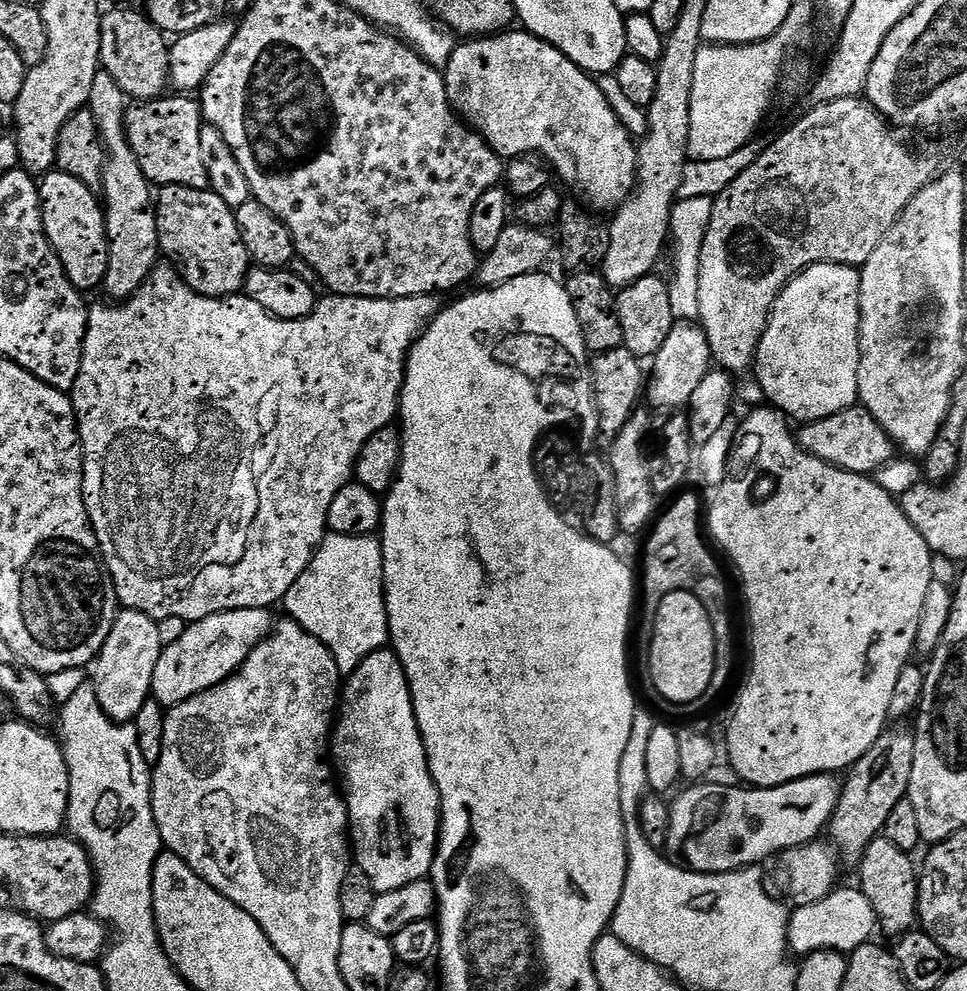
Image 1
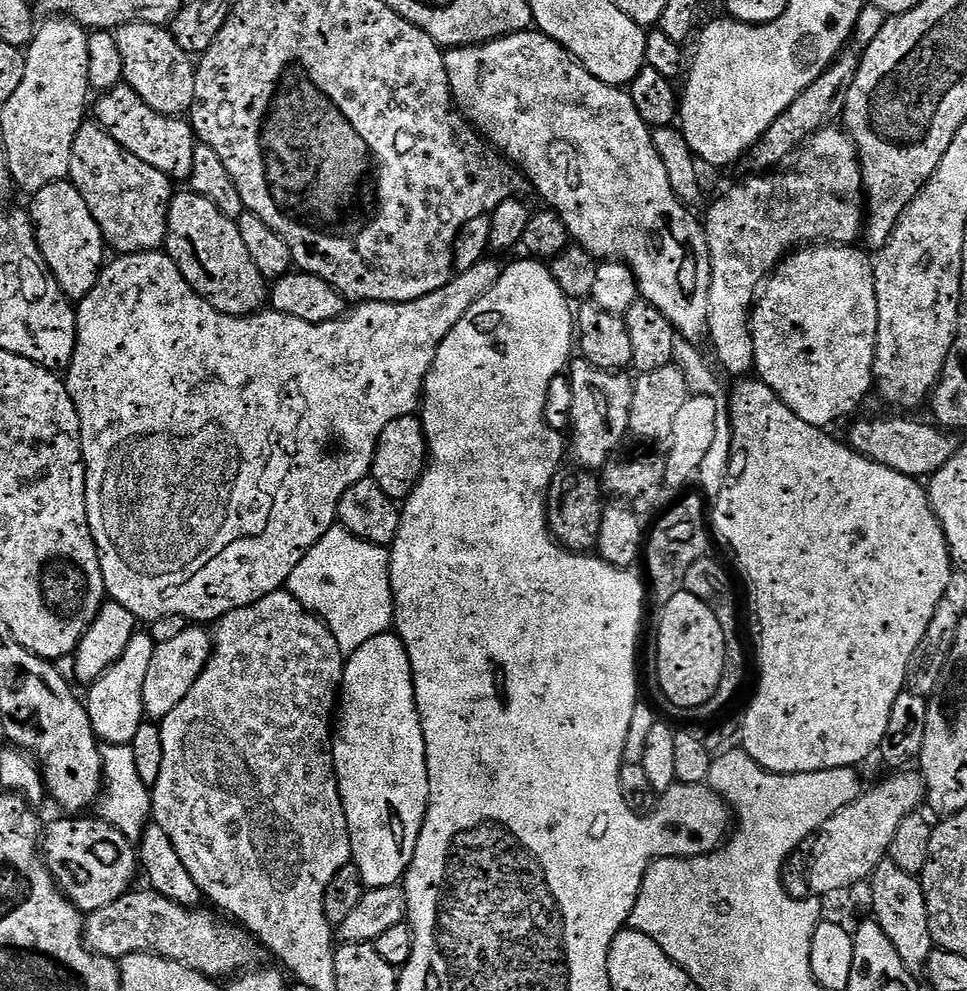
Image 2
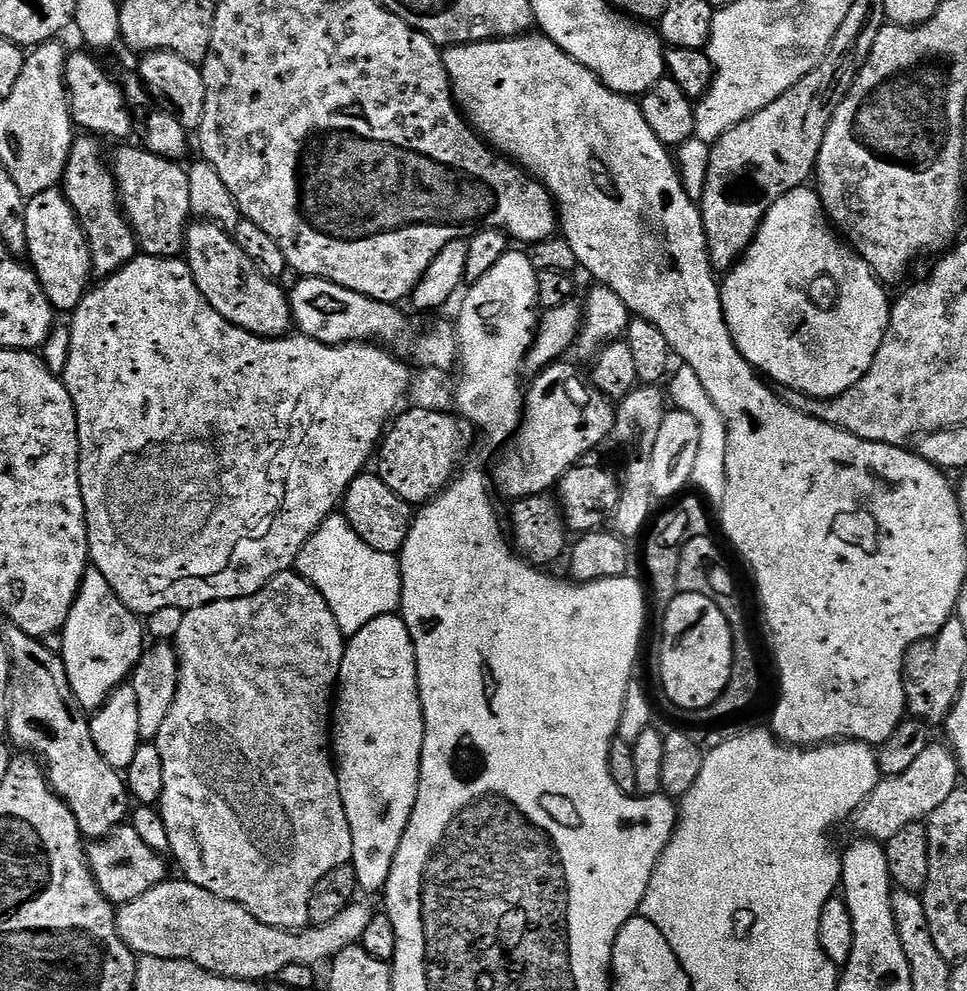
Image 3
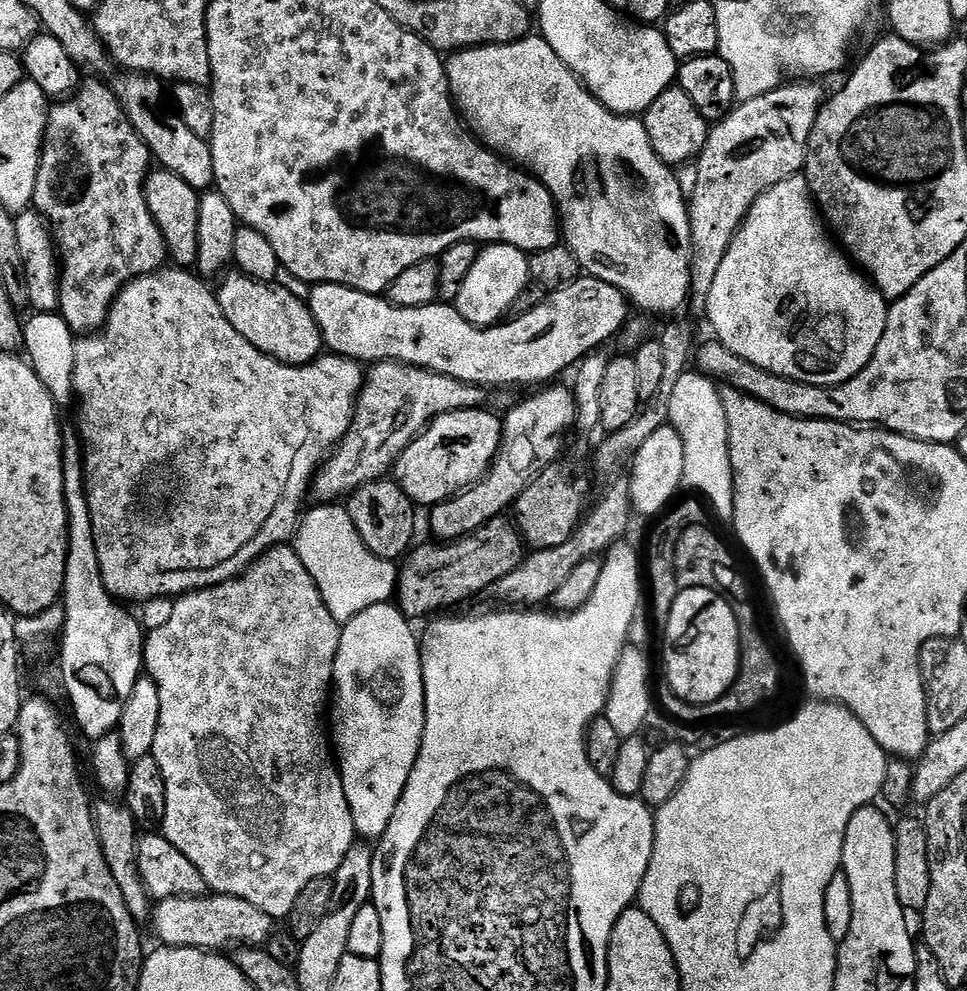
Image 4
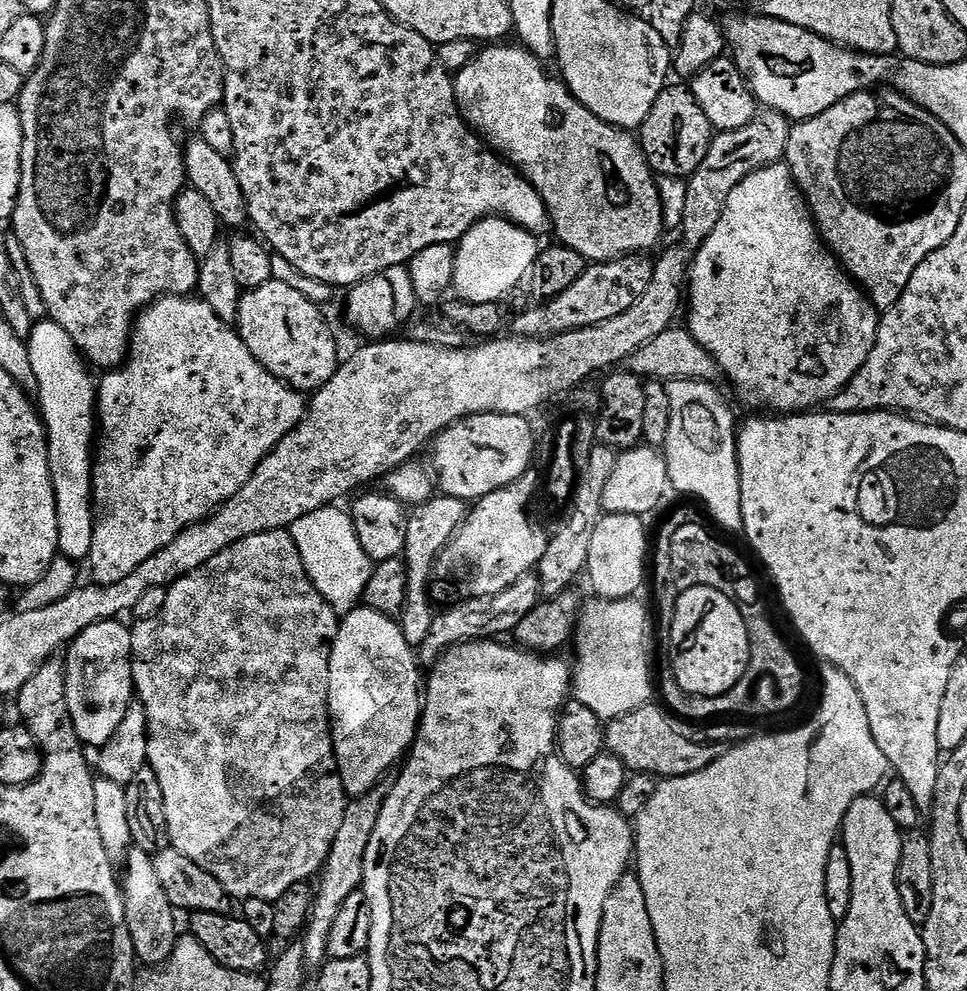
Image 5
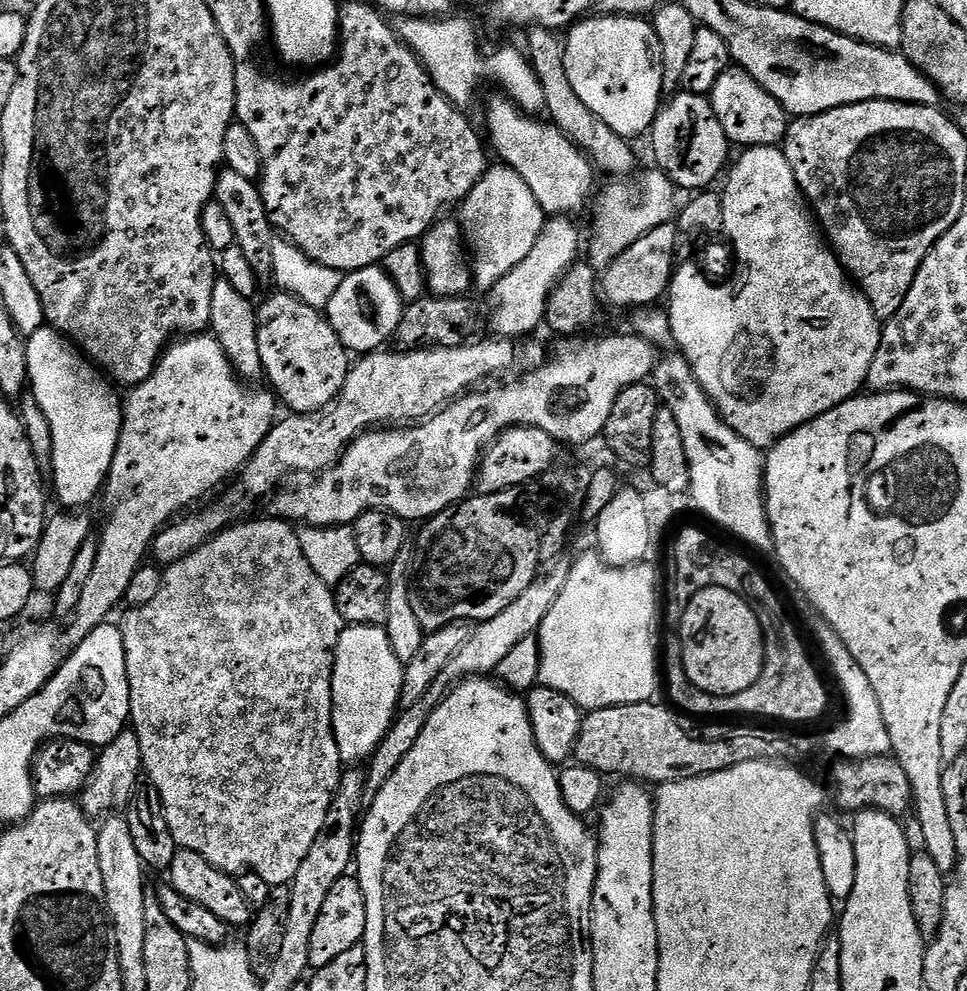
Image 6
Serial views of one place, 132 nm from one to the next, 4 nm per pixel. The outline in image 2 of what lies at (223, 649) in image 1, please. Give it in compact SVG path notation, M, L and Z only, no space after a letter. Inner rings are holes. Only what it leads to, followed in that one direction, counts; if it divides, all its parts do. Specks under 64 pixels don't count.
M189 626L182 630L170 642L162 642L156 645L154 658L150 658L150 667L146 673L146 683L142 685L142 702L144 703L144 715L149 721L159 722L190 694L190 686L202 674L206 662L212 656L213 637L204 626Z

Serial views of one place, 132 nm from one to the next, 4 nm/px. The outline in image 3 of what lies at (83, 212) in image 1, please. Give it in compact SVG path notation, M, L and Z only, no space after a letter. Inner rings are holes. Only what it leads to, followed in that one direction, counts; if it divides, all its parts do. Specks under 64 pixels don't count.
M59 187L42 190L42 194L28 197L26 206L27 263L35 272L46 298L57 313L76 311L82 298L90 291L88 280L92 275L92 251L80 219Z

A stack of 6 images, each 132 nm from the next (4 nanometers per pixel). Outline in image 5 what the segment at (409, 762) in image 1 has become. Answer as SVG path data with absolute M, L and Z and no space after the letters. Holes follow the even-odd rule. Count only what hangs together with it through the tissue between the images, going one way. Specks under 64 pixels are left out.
M361 606L355 608L349 616L345 616L341 619L340 629L334 638L334 646L330 654L328 714L332 722L332 745L336 751L336 761L338 762L338 770L342 778L342 786L348 791L349 797L355 798L358 796L365 796L370 790L374 790L378 787L380 781L389 775L388 771L390 771L392 767L395 769L397 765L409 755L412 745L416 743L416 734L422 719L422 676L420 680L420 671L422 671L422 668L418 663L417 653L406 642L406 638L402 634L399 623L397 623L393 617L382 614L373 608Z

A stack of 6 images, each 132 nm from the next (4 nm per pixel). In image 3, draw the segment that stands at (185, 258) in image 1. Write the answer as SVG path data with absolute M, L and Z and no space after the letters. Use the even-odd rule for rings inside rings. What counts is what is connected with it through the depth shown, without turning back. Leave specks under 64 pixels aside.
M192 222L184 240L186 263L198 290L234 326L255 336L279 338L293 327L292 306L289 293L274 280L262 278L258 266L238 250L238 242L217 224Z

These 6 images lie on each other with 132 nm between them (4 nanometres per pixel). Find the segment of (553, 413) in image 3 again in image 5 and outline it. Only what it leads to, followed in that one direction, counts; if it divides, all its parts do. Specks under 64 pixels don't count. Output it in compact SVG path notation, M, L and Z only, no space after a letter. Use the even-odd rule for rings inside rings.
M436 494L425 504L415 505L414 511L409 515L406 526L406 546L402 557L408 571L408 589L404 610L398 617L398 623L406 642L413 650L419 649L420 644L426 642L427 636L430 635L430 626L437 614L430 595L432 568L436 565L440 552L452 541L452 536L464 524L469 511L469 505L465 501L453 496Z

